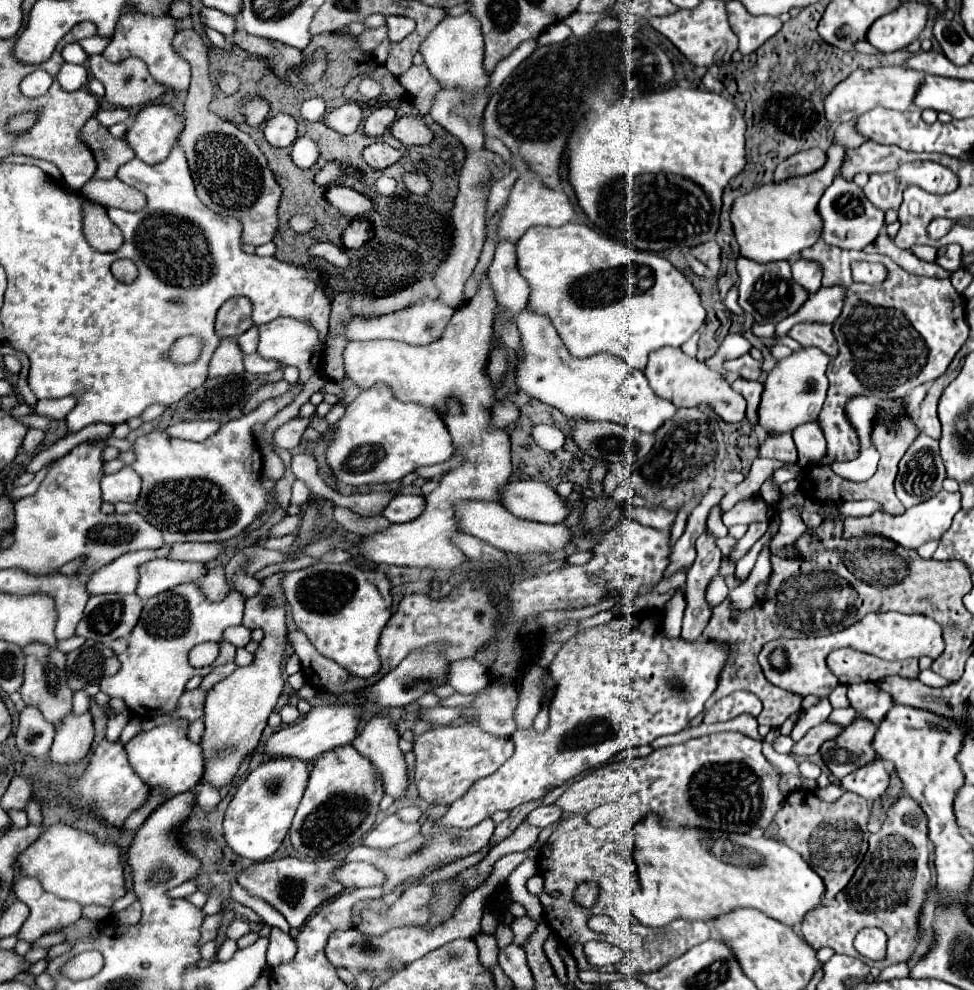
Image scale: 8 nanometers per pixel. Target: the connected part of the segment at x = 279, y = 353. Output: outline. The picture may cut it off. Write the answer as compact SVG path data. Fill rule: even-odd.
M275 318L273 322L267 322L263 326L259 326L259 348L257 352L263 358L271 358L271 360L279 360L283 366L295 366L299 368L299 380L307 382L309 376L313 374L309 360L315 354L321 354L323 348L327 346L327 338L321 338L319 332L315 332L315 326L307 320L291 320L291 318Z

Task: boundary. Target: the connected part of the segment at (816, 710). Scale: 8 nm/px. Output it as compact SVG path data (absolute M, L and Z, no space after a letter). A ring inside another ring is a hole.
M821 696L815 706L811 706L806 709L806 711L804 710L803 714L801 713L790 737L794 742L798 742L809 729L827 720L831 710L833 710L833 708L831 708L831 704L829 704L829 698L827 698L827 696Z

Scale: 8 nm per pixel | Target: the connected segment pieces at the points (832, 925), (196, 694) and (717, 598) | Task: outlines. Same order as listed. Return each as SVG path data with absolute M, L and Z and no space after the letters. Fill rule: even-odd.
M903 794L885 812L879 834L869 838L869 850L855 870L851 882L837 894L837 906L821 904L819 908L807 912L803 918L801 934L807 944L815 950L833 948L837 954L847 954L863 960L863 956L853 948L853 940L859 930L877 926L889 938L887 958L879 962L867 960L867 964L883 970L891 964L909 962L921 938L919 918L931 896L931 888L927 888L931 880L929 844L927 816L921 812L919 804L911 800L911 796Z
M195 688L195 690L189 690L181 696L179 700L179 708L175 712L175 716L181 716L189 722L197 720L203 716L203 702L205 702L205 690L203 688Z
M715 574L713 582L707 588L707 602L711 606L717 606L717 604L721 604L727 598L727 594L729 594L729 588L725 586L725 578L719 576L719 574Z

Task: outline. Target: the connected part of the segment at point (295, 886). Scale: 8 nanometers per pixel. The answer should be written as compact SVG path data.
M281 858L281 860L265 860L259 864L249 866L241 876L239 884L243 888L249 888L253 896L259 896L267 904L271 904L277 912L285 916L289 926L293 930L299 930L305 918L329 896L337 896L343 892L343 886L337 880L331 880L333 870L337 870L341 862L337 860L321 860L321 862L307 862L307 860L297 860L297 858Z

